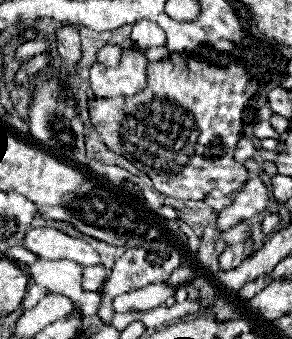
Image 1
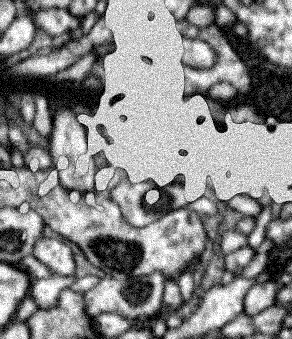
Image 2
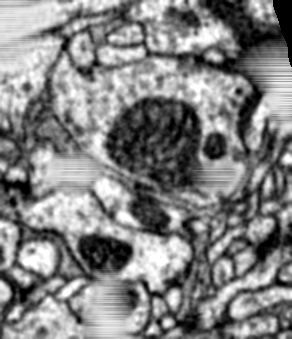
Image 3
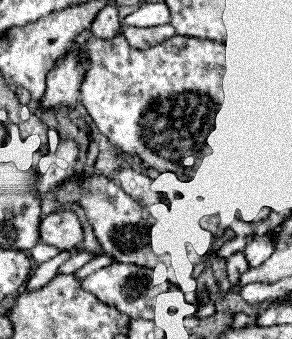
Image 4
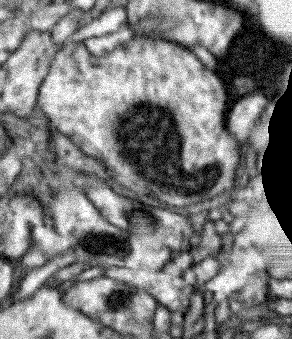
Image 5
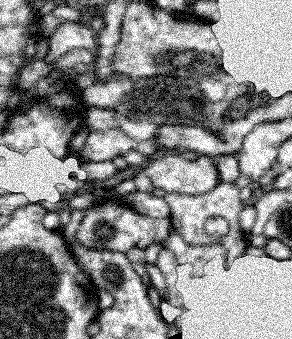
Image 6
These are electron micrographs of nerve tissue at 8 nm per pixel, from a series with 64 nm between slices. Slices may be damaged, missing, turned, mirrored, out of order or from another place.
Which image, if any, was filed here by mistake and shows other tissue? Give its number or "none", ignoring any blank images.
6

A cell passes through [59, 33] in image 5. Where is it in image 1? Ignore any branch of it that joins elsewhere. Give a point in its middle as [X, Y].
[132, 76]

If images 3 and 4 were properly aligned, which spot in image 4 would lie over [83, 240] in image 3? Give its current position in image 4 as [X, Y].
[102, 222]

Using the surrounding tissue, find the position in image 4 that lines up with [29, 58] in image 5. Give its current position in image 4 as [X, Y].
[71, 48]

